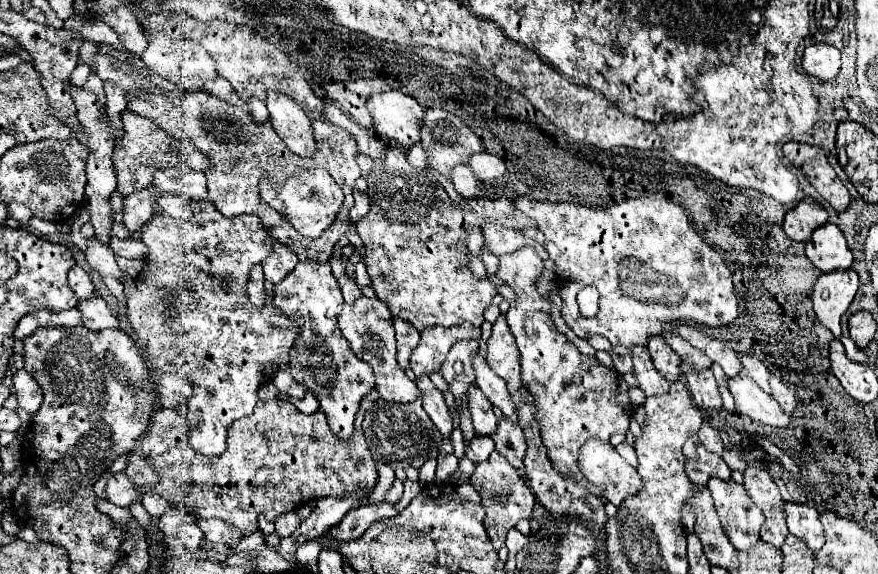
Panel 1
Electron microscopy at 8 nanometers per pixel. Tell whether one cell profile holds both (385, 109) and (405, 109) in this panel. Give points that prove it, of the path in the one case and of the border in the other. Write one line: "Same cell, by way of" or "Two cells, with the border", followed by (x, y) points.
Same cell, by way of (395, 110)

